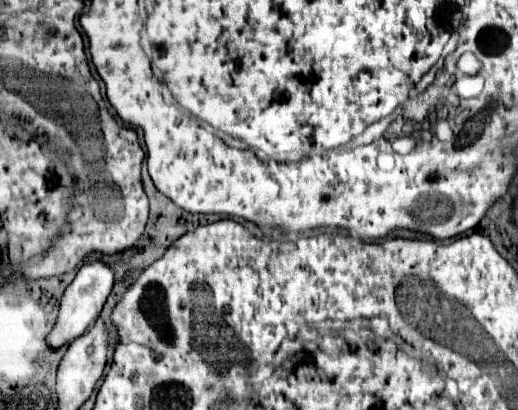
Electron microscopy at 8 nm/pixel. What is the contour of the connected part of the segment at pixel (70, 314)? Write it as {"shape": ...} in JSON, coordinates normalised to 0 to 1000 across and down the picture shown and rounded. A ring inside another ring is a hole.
{"shape":[[[180,637],[180,641],[168,641],[164,651],[156,651],[149,676],[129,700],[129,710],[118,729],[110,788],[87,827],[91,846],[95,851],[114,851],[118,841],[129,841],[129,837],[145,832],[149,822],[156,822],[160,812],[168,812],[187,788],[191,763],[199,754],[199,739],[207,734],[214,705],[218,705],[218,661],[214,661],[214,651],[199,646],[195,637]]]}

